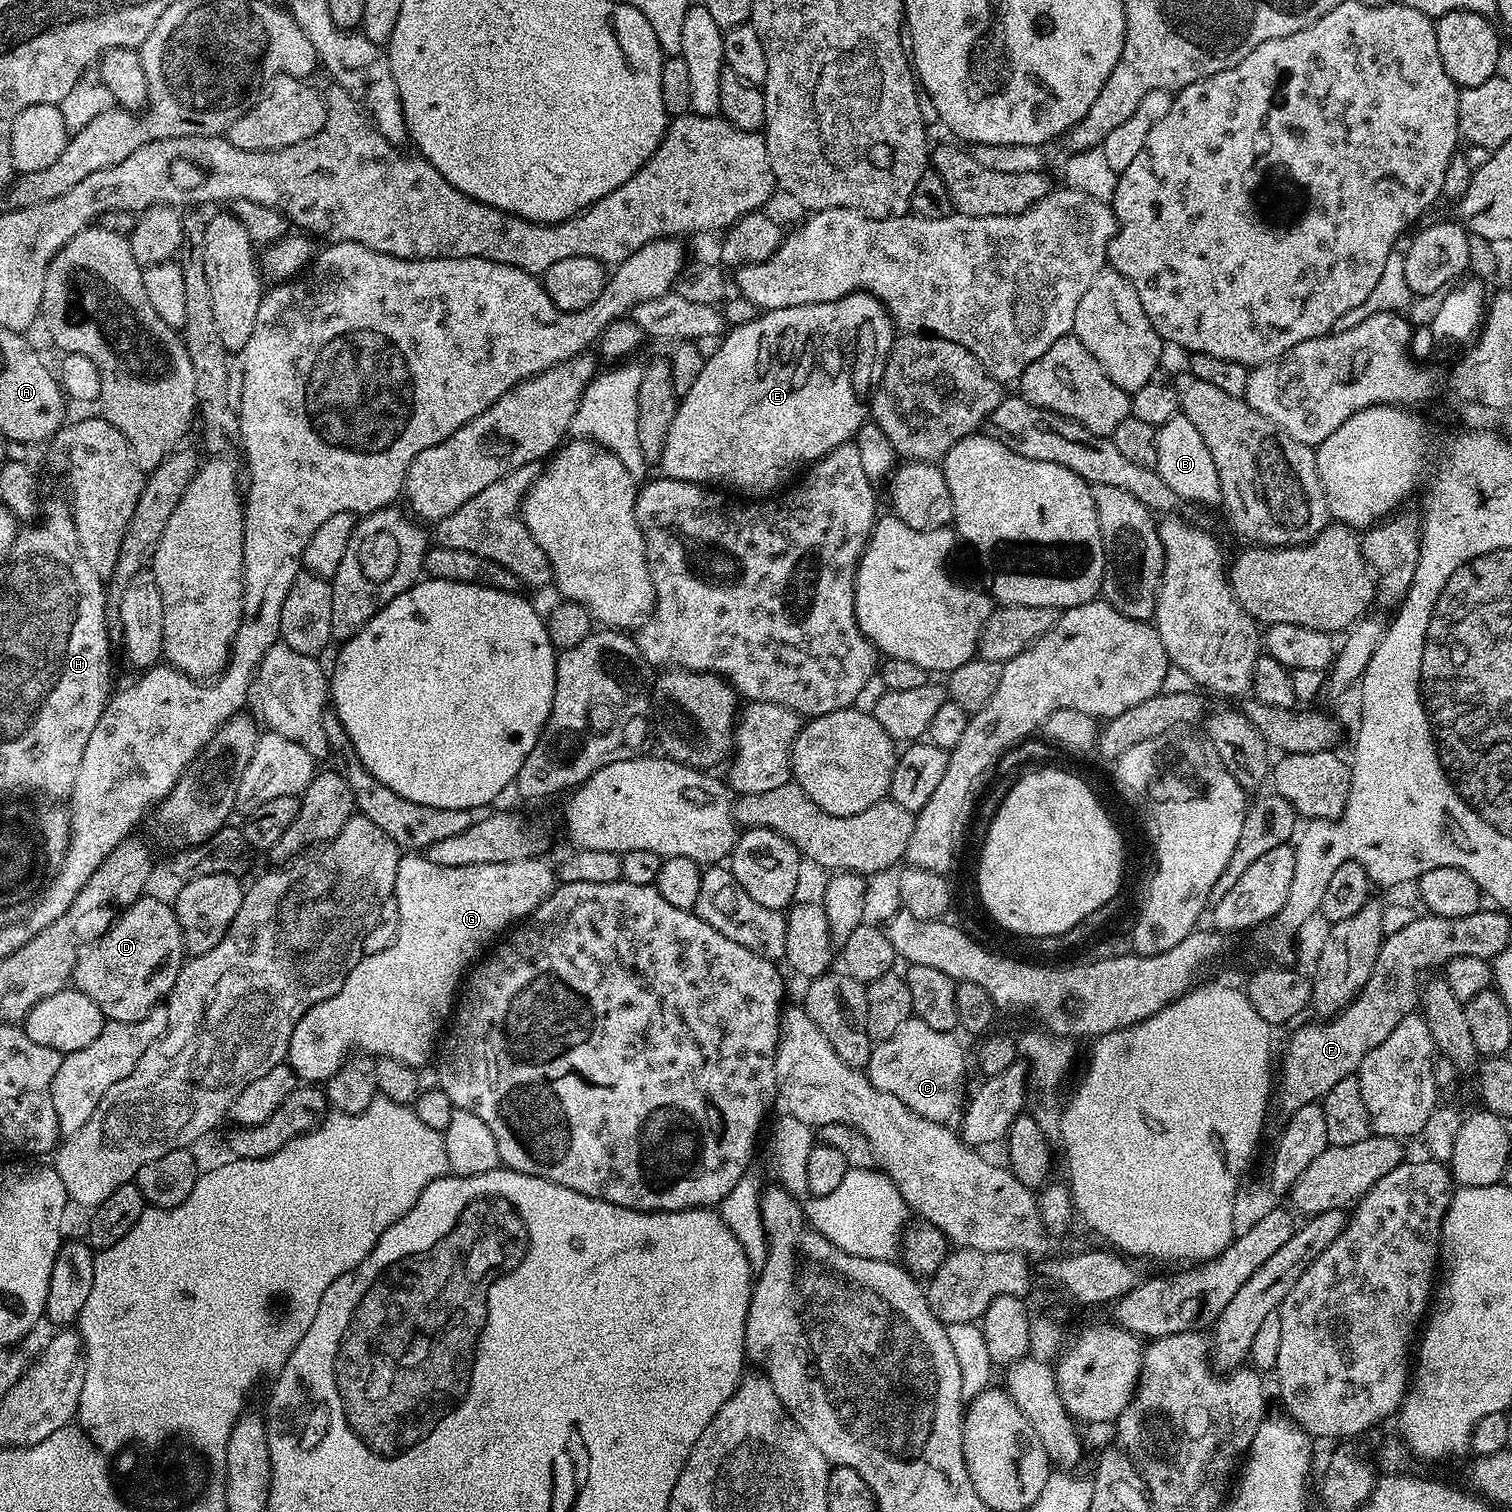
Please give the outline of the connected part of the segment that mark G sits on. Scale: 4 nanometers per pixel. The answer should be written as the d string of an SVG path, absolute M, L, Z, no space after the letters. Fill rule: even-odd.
M424 854L401 855L400 861L398 862L398 874L394 882L394 890L392 891L392 895L398 906L396 940L390 946L386 946L386 950L382 950L378 954L364 955L358 962L358 966L354 966L354 970L350 970L346 982L342 982L342 990L338 990L338 994L334 994L330 998L318 1002L296 1023L294 1034L290 1038L286 1062L296 1071L297 1077L304 1082L327 1082L340 1069L345 1060L357 1050L373 1058L397 1060L403 1064L409 1064L414 1069L420 1068L421 1065L427 1065L433 1059L432 1047L435 1044L437 1047L438 1037L441 1035L446 1021L453 1015L454 1001L457 999L458 989L461 987L466 973L473 967L474 961L501 933L519 924L525 916L529 916L551 894L552 889L556 887L557 883L553 865L551 863L548 865L544 861L544 858L519 860L518 862L494 862L493 864L483 864L482 866L437 866L436 863L430 862L427 855Z

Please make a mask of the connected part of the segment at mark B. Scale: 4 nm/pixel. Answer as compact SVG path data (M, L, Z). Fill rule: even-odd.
M1183 414L1170 418L1166 423L1159 425L1156 430L1158 442L1158 458L1156 459L1156 472L1174 490L1181 500L1193 500L1196 504L1221 503L1220 483L1218 482L1218 470L1214 466L1214 458L1210 458L1210 449L1206 442L1202 442L1202 434L1198 434L1194 422Z

